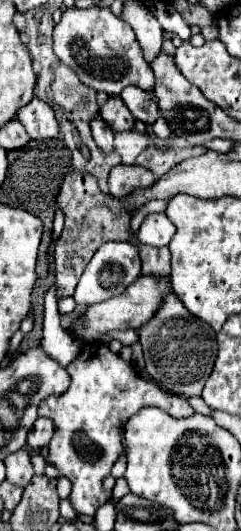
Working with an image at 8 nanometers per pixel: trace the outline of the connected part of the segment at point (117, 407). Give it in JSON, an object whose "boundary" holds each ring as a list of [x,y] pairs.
{"boundary":[[[86,343],[76,359],[66,367],[70,387],[58,397],[48,397],[40,403],[38,415],[54,421],[56,431],[50,441],[48,461],[54,463],[62,477],[72,481],[70,503],[82,515],[94,515],[100,505],[110,501],[110,493],[102,489],[102,479],[110,475],[112,465],[124,453],[118,427],[132,413],[144,407],[160,407],[172,417],[190,417],[194,409],[180,395],[162,391],[156,383],[144,381],[132,363],[122,361],[102,343]]]}

